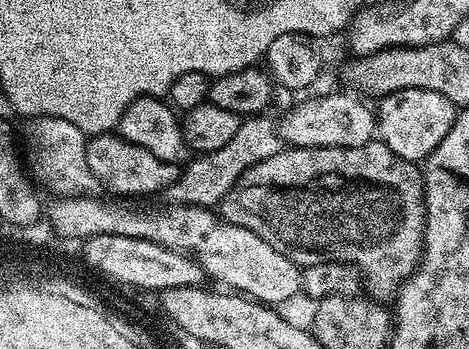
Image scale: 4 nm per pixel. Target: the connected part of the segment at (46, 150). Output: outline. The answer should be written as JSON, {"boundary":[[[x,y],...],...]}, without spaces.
{"boundary":[[[28,117],[22,122],[21,149],[25,154],[25,165],[30,176],[51,195],[95,195],[100,192],[99,180],[89,171],[87,158],[88,138],[73,123],[56,117]]]}

